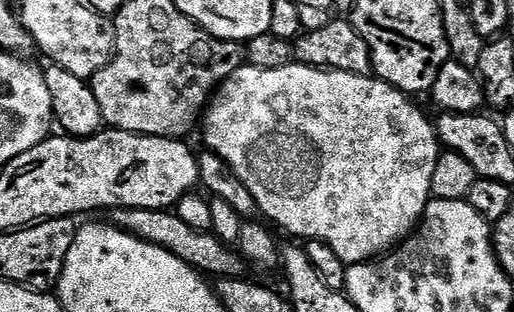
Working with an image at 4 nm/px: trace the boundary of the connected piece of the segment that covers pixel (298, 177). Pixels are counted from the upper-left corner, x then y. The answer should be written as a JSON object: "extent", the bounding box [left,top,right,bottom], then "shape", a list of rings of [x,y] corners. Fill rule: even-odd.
{"extent":[205,63,440,267],"shape":[[[289,63],[278,65],[275,69],[261,69],[258,65],[243,64],[226,82],[216,90],[205,114],[206,145],[209,152],[216,154],[252,191],[252,199],[256,199],[261,216],[267,222],[275,221],[282,229],[291,233],[291,238],[305,239],[306,241],[323,241],[340,255],[340,259],[347,267],[361,265],[364,261],[373,261],[395,248],[403,239],[414,232],[426,204],[431,201],[430,184],[432,171],[436,168],[436,159],[440,152],[440,142],[435,126],[416,106],[411,98],[387,81],[378,80],[377,76],[361,77],[335,69],[313,69],[307,65]]]}

